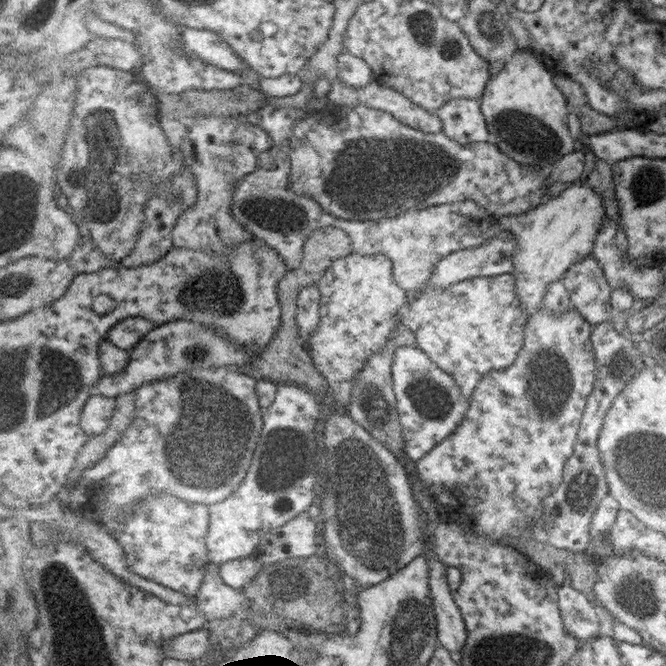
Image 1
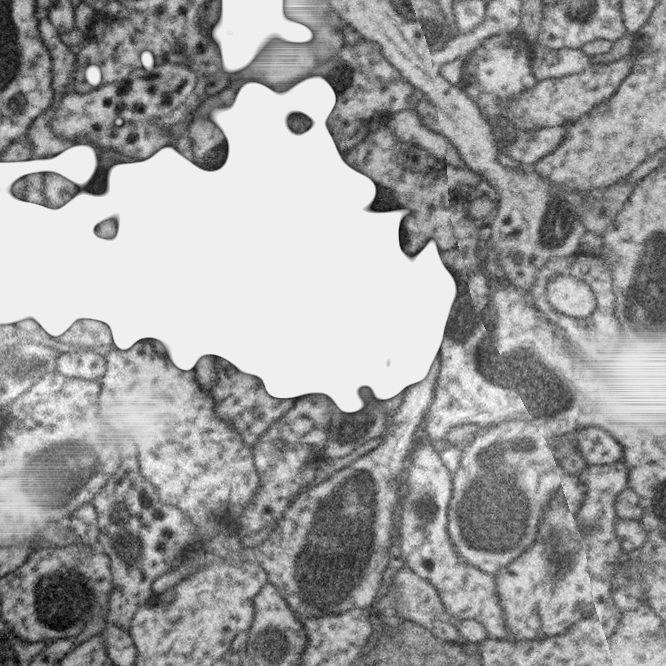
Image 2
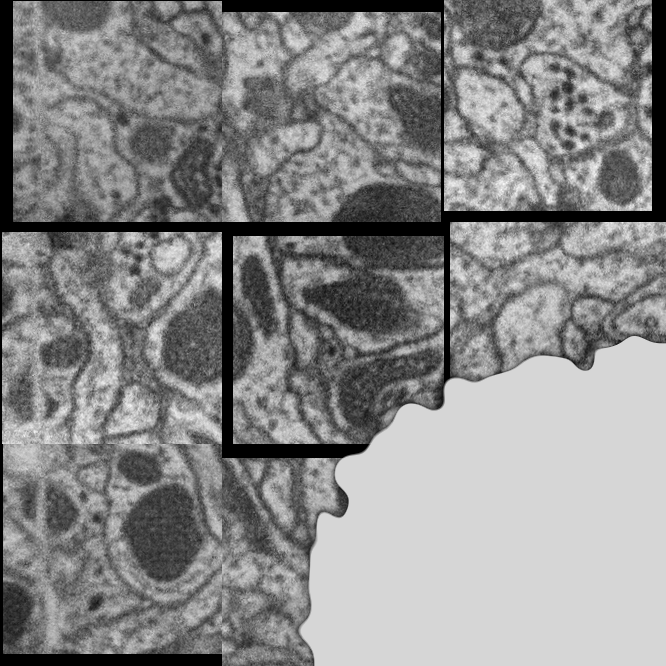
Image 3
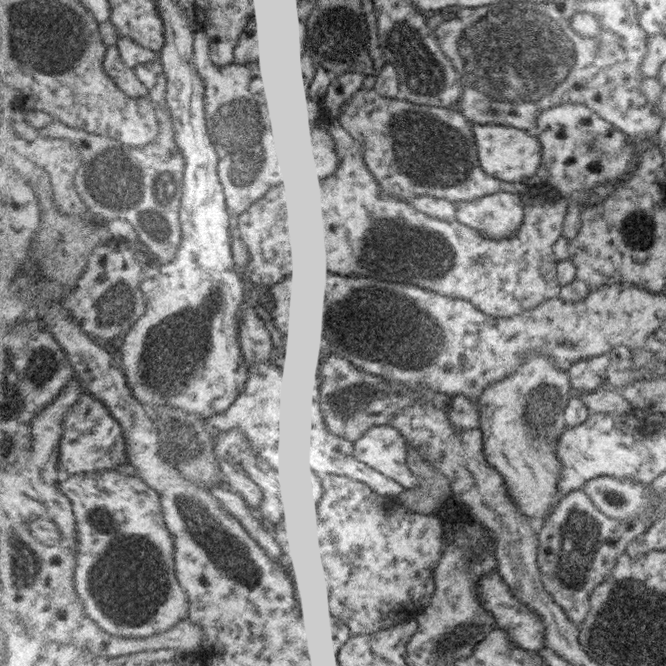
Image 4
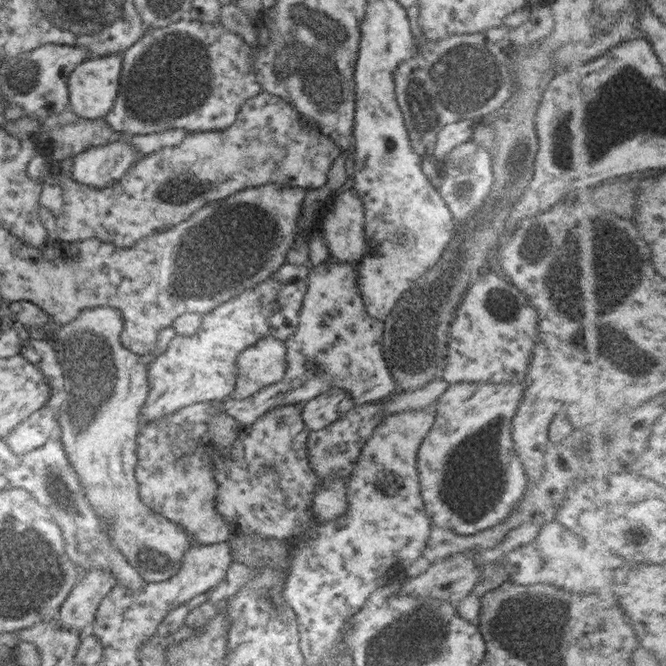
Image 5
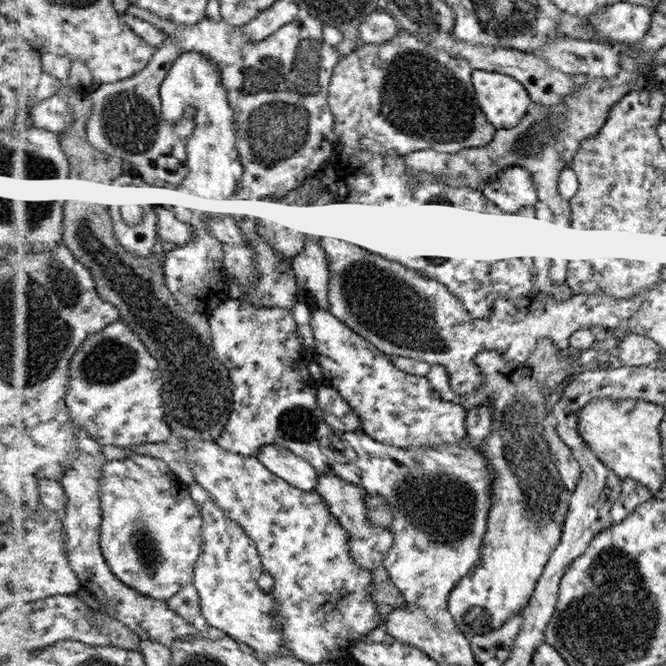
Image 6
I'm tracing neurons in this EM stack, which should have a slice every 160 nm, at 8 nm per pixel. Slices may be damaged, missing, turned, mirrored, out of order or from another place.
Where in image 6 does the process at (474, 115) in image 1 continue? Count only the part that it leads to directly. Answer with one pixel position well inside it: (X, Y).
(515, 190)

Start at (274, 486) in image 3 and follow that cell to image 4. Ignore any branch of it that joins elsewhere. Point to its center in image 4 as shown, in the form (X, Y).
(234, 474)

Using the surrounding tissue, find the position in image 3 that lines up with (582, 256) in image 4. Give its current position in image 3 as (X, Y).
(569, 205)

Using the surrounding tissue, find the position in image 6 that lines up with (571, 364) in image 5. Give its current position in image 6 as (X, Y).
(41, 427)

